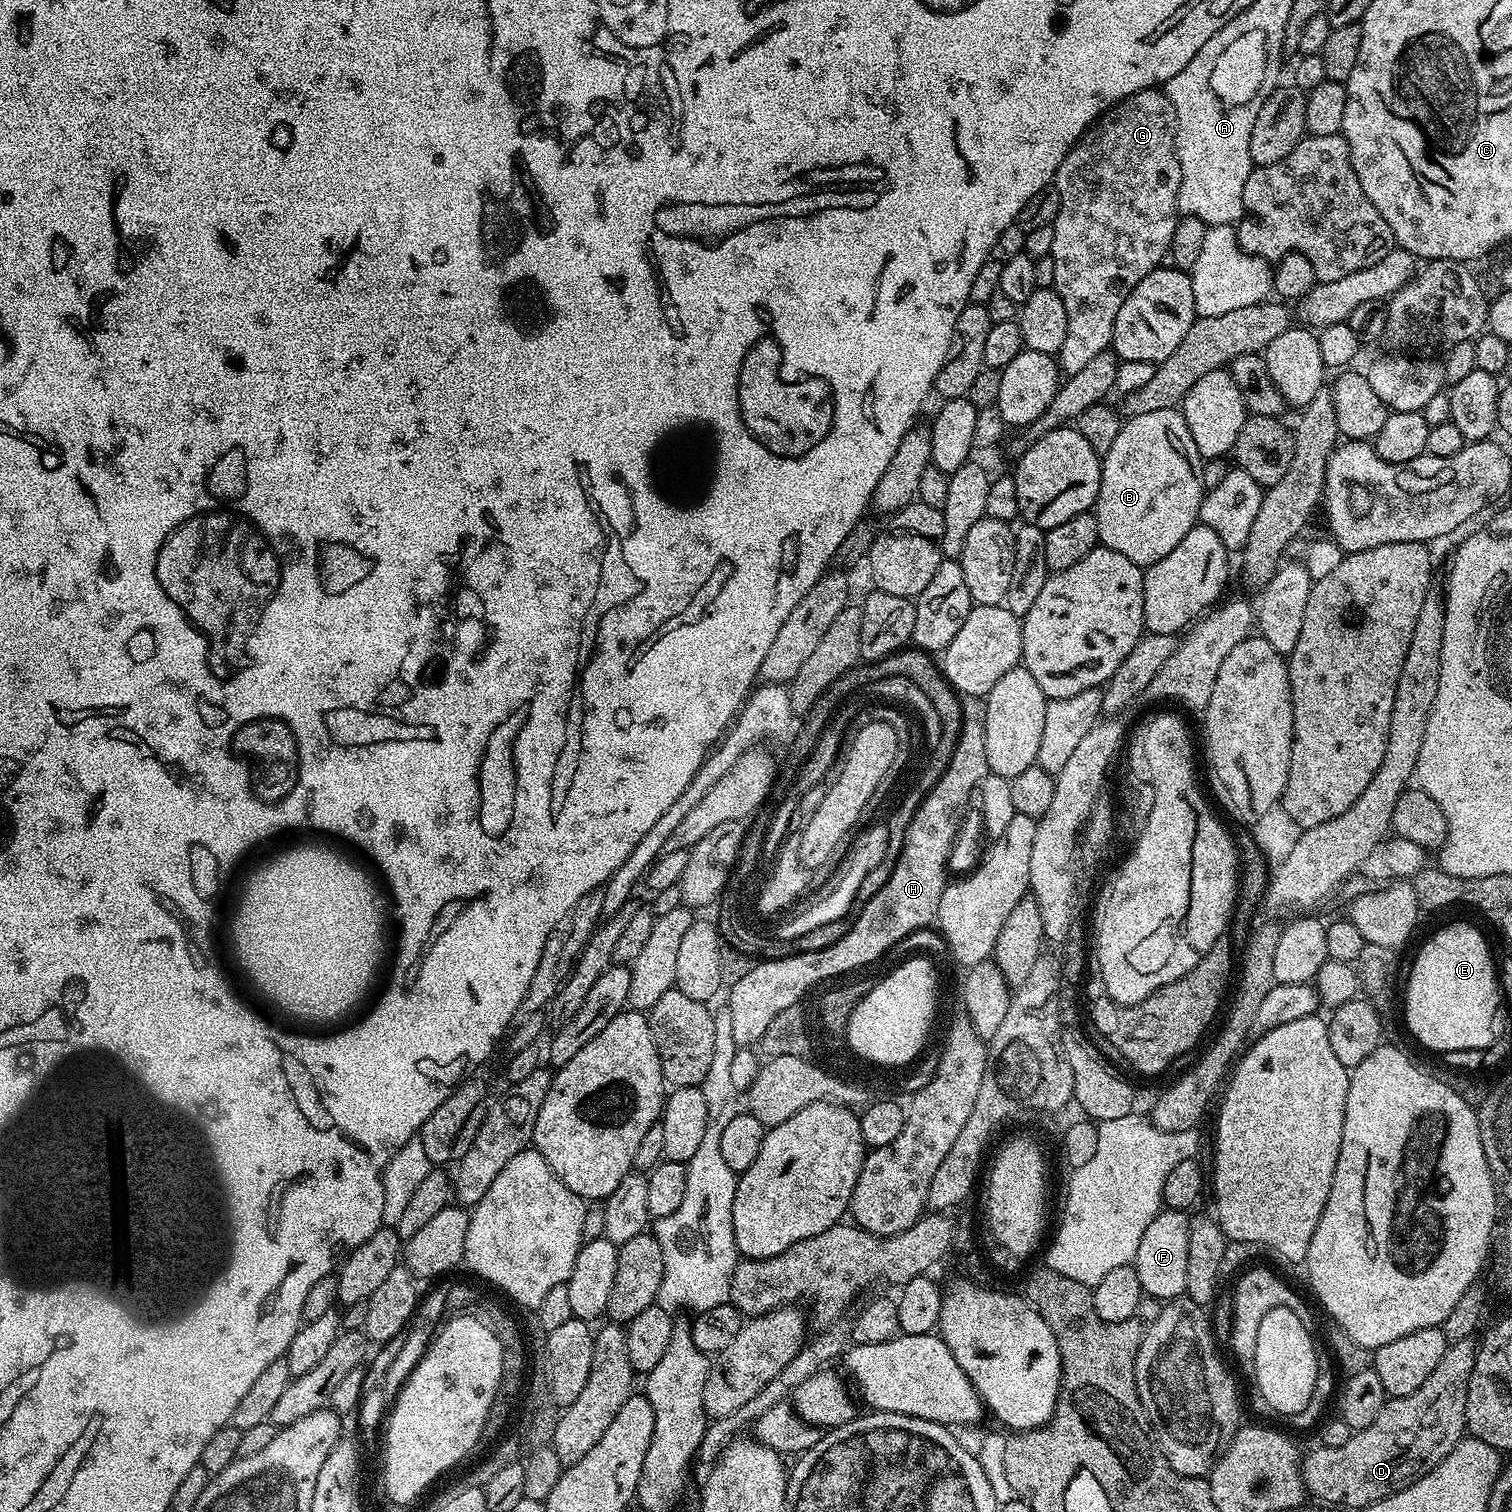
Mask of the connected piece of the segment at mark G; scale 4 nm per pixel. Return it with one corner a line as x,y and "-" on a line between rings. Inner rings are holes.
1159,87
1136,90
1126,97
1125,100
1108,109
1080,137
1080,140
1068,151
1066,158
1062,158
1054,181
1054,187
1060,195
1060,209
1056,215
1056,221
1051,224
1054,230
1054,246
1050,253
1054,258
1054,291
1062,298
1062,302
1069,314
1081,312
1082,315
1088,316
1091,312
1108,312
1105,320
1076,320
1076,318
1070,318
1066,322
1066,342
1062,342
1060,347
1058,363
1068,376
1078,374
1078,370
1086,367
1095,356
1109,351
1112,342
1112,331
1114,330
1114,322
1112,320
1118,318
1118,310
1122,310
1122,302
1126,302
1126,298
1132,293
1134,286
1138,286
1138,282
1142,282
1142,278
1146,278
1146,274
1150,274
1155,268
1161,267
1165,263
1172,247
1172,235
1178,223
1176,195
1180,189
1181,182
1182,170
1176,157
1176,115
1174,114
1174,106
1167,94

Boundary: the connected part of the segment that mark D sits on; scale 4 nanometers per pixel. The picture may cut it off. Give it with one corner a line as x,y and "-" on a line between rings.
1475,1339
1451,1341
1446,1354
1442,1354
1442,1362
1434,1366
1434,1374
1430,1374
1430,1378
1426,1378
1426,1382
1414,1390
1414,1394
1385,1399
1375,1422
1365,1428
1355,1429
1350,1442
1333,1448
1316,1446
1309,1456
1307,1453
1300,1466
1307,1495
1317,1496
1328,1504
1345,1504
1348,1508
1362,1510
1367,1504
1378,1502
1390,1494
1398,1494
1398,1490
1406,1490
1406,1486
1430,1474
1430,1470
1434,1470
1434,1466
1438,1466
1438,1462
1442,1462
1450,1450
1454,1450
1456,1443
1465,1439
1466,1394
1470,1386
1470,1374
1474,1370
1477,1347

